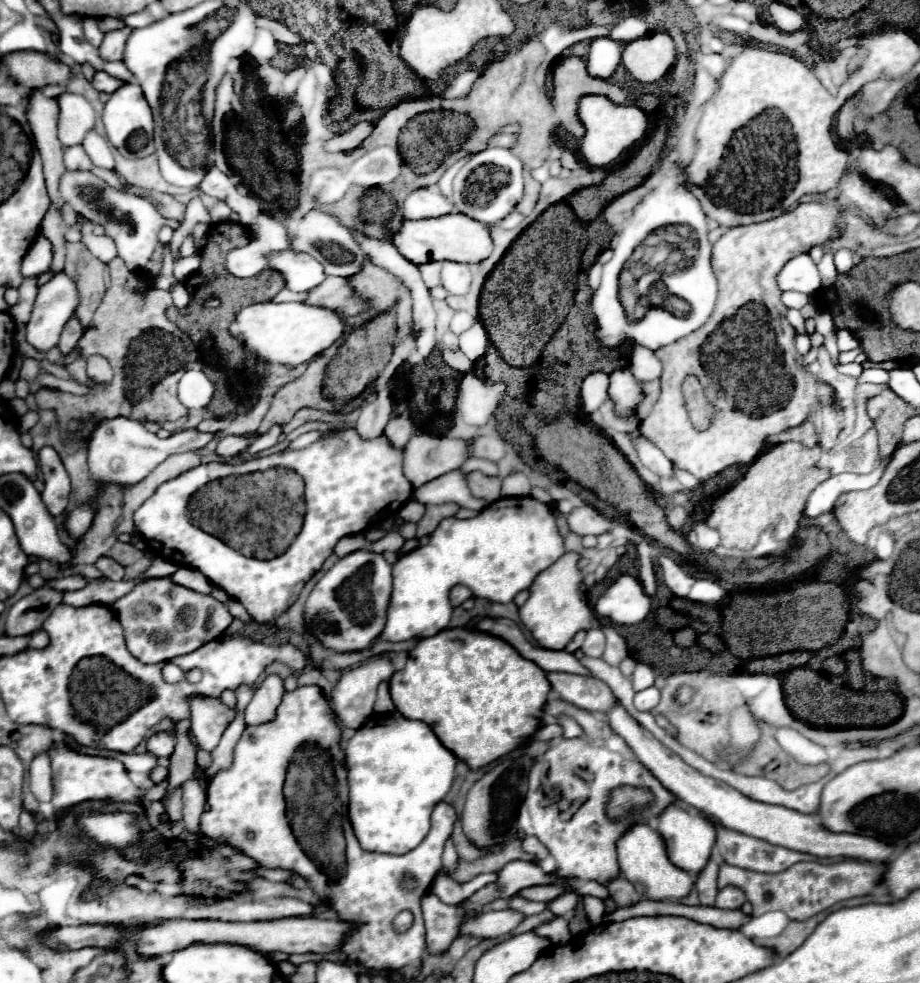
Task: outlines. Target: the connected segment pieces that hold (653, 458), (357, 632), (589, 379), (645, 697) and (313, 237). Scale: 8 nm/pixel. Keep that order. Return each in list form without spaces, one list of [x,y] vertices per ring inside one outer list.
[[[640,428],[630,432],[630,438],[632,438],[632,442],[634,442],[636,450],[638,450],[638,456],[640,456],[644,466],[648,466],[654,474],[658,474],[662,478],[674,476],[672,462],[662,454],[662,450],[654,448],[654,444],[650,444],[650,440],[646,440],[646,436],[642,436]]]
[[[358,550],[340,558],[314,586],[304,604],[306,632],[316,636],[330,652],[368,650],[386,626],[386,610],[392,594],[392,566],[382,554]]]
[[[592,372],[582,382],[582,410],[586,414],[600,408],[600,404],[608,398],[608,374]]]
[[[654,686],[642,690],[642,692],[638,692],[638,694],[634,696],[634,706],[636,706],[636,710],[644,710],[644,712],[656,708],[658,702],[660,702],[660,692],[658,692],[658,688],[654,688]]]
[[[310,212],[306,216],[292,214],[292,216],[284,218],[284,224],[286,224],[288,232],[294,236],[290,248],[296,250],[296,252],[312,254],[316,260],[320,260],[326,276],[352,278],[362,270],[364,254],[358,248],[358,244],[352,240],[350,230],[346,226],[342,226],[336,216],[330,216],[330,214],[324,214],[324,212]]]

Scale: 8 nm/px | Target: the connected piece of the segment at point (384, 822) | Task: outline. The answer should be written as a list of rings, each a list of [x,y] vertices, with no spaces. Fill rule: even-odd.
[[[388,714],[374,720],[380,724],[364,724],[350,738],[344,748],[346,768],[348,768],[348,818],[352,822],[354,834],[360,846],[368,852],[386,852],[386,854],[406,854],[414,850],[430,830],[430,814],[438,802],[448,794],[454,780],[456,756],[450,754],[428,724],[420,720],[408,720],[404,716]]]

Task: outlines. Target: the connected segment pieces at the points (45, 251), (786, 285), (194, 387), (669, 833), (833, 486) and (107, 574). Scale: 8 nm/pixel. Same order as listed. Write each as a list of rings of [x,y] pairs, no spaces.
[[[38,236],[32,244],[32,248],[28,250],[28,254],[24,256],[22,262],[22,276],[32,276],[32,274],[42,274],[50,268],[52,262],[52,244],[46,236]]]
[[[808,254],[792,258],[782,272],[778,274],[778,286],[782,290],[798,290],[804,294],[812,294],[820,288],[818,268]]]
[[[188,370],[178,384],[178,398],[186,408],[206,408],[212,394],[214,384],[202,370]]]
[[[674,804],[674,808],[666,808],[666,812],[658,818],[658,834],[662,836],[664,844],[666,844],[666,852],[668,858],[674,866],[686,870],[686,872],[702,872],[702,868],[706,866],[712,846],[716,842],[716,828],[710,824],[708,818],[704,816],[692,816],[686,808],[680,808],[678,804]]]
[[[890,456],[884,458],[882,464],[878,464],[870,474],[866,476],[860,476],[860,474],[838,474],[838,476],[832,476],[828,480],[824,480],[808,498],[806,502],[806,508],[804,508],[804,514],[806,516],[820,516],[824,512],[832,512],[834,508],[834,502],[836,498],[840,498],[842,494],[846,492],[852,492],[852,490],[866,490],[866,488],[872,488],[880,476],[884,474],[884,468],[888,464]]]
[[[102,556],[102,560],[98,560],[96,568],[104,574],[104,578],[110,578],[110,580],[122,580],[122,566],[112,560],[112,558],[106,558]]]

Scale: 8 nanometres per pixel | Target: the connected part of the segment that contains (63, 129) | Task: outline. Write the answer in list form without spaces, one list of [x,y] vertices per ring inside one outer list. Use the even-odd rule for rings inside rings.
[[[60,94],[58,106],[60,106],[60,124],[58,124],[60,142],[64,146],[82,144],[86,132],[94,128],[96,122],[94,108],[84,96],[78,94]]]

